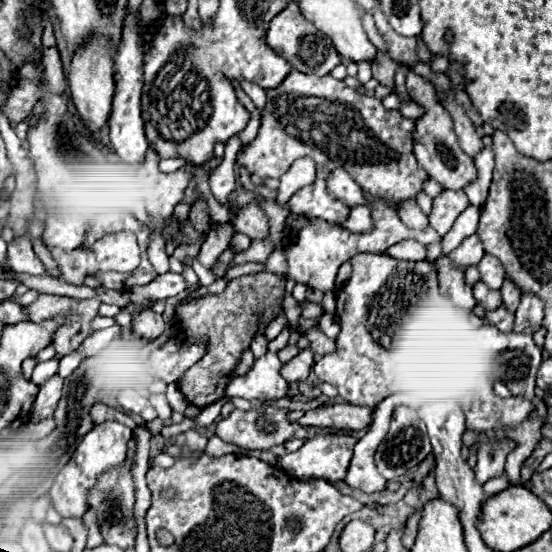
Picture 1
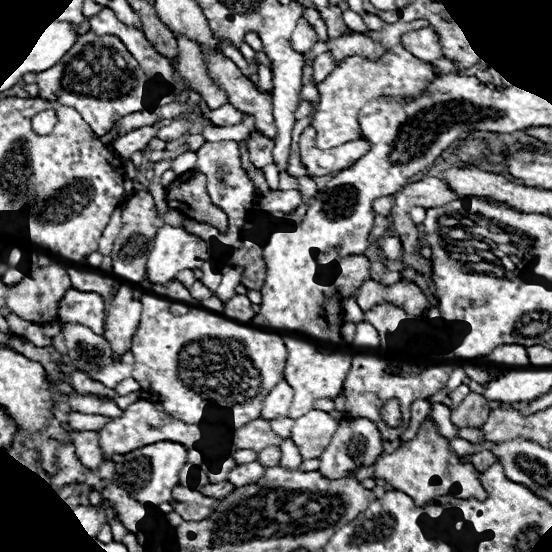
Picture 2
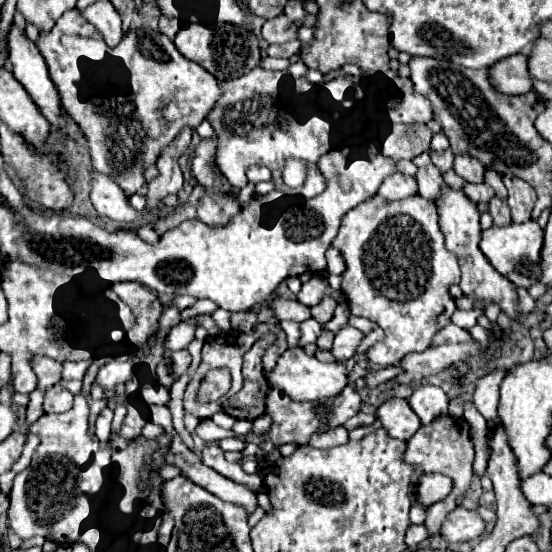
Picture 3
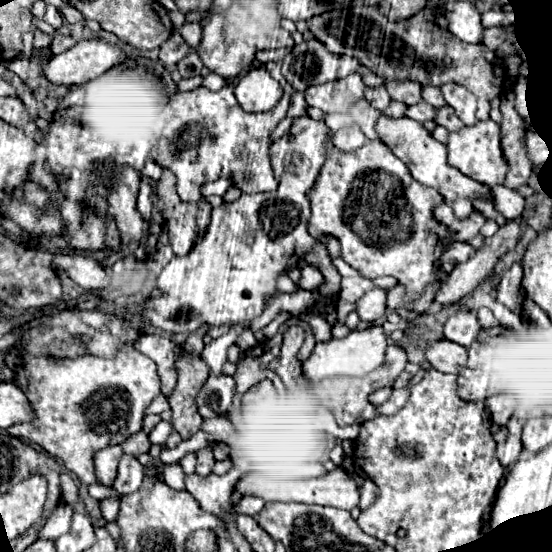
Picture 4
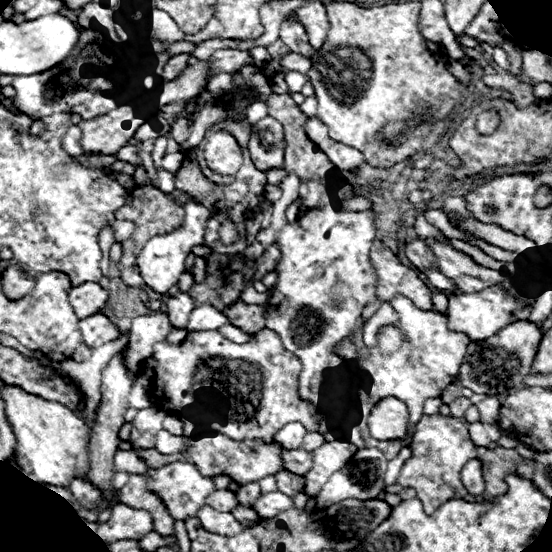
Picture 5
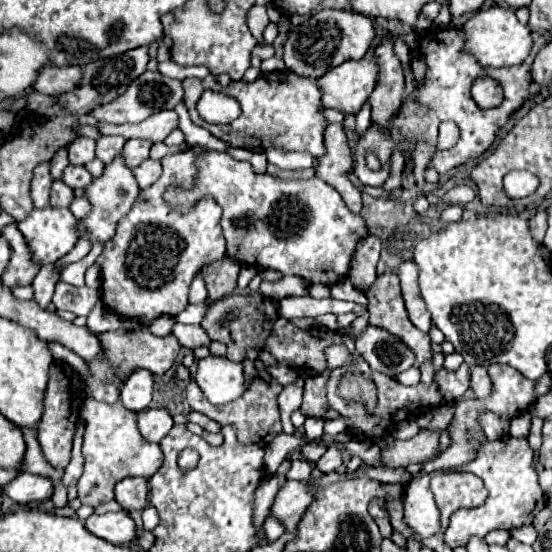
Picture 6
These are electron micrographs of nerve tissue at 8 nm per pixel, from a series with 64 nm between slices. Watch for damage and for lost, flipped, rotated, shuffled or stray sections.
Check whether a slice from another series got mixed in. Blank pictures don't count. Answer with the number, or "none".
none

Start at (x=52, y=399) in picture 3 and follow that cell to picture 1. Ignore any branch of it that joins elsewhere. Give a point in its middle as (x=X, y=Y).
(x=10, y=312)

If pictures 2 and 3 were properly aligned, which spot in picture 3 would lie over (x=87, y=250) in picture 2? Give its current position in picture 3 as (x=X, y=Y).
(x=353, y=450)

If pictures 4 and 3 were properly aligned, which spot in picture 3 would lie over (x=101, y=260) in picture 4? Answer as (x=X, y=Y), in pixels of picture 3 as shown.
(x=123, y=189)

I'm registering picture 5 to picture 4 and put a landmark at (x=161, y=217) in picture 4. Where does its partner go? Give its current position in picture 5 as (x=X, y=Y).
(x=404, y=264)

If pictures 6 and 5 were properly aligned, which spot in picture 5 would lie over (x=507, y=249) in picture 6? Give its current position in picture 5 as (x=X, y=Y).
(x=425, y=96)

